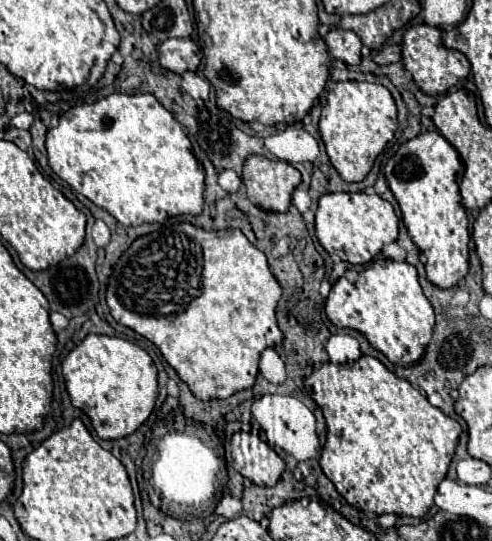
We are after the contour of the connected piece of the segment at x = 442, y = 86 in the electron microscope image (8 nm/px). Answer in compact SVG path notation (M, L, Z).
M425 23L409 27L403 35L403 45L401 47L403 47L403 65L405 65L405 69L413 75L413 81L427 95L435 95L435 97L445 95L451 87L455 87L471 71L471 63L467 61L467 57L463 53L447 49L443 45L441 29L437 29L437 27L429 27Z

